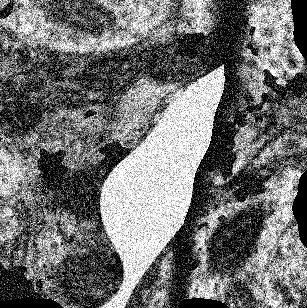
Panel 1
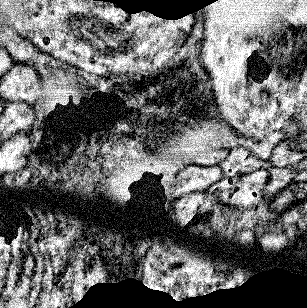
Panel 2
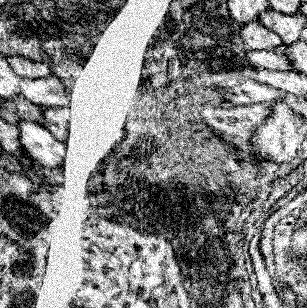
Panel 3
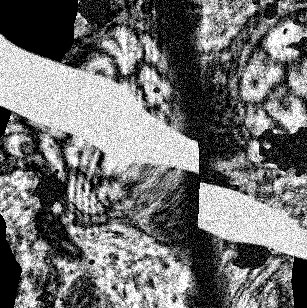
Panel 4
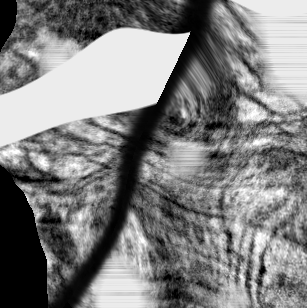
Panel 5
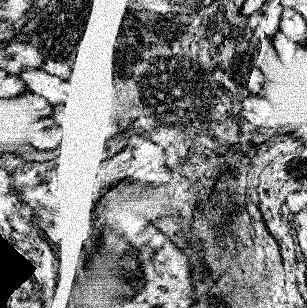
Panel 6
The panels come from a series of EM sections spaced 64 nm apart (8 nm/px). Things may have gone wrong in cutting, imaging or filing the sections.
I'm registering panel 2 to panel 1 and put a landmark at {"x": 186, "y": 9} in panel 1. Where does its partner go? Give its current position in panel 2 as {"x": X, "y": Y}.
{"x": 200, "y": 29}

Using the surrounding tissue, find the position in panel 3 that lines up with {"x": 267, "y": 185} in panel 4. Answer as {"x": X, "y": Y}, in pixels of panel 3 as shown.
{"x": 245, "y": 120}

